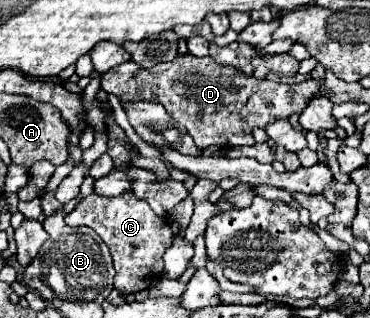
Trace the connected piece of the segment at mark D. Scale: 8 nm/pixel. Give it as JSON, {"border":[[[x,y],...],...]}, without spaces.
{"border":[[[179,54],[175,60],[161,62],[149,70],[135,62],[125,62],[101,76],[101,88],[107,94],[115,94],[121,102],[149,100],[163,104],[165,110],[187,128],[199,148],[211,144],[223,148],[253,146],[255,140],[251,130],[265,128],[293,112],[301,112],[307,106],[307,100],[319,94],[319,84],[315,80],[299,84],[279,84],[270,80],[257,82],[252,76],[243,76],[233,66],[217,64],[211,56],[197,58],[193,54]]]}

